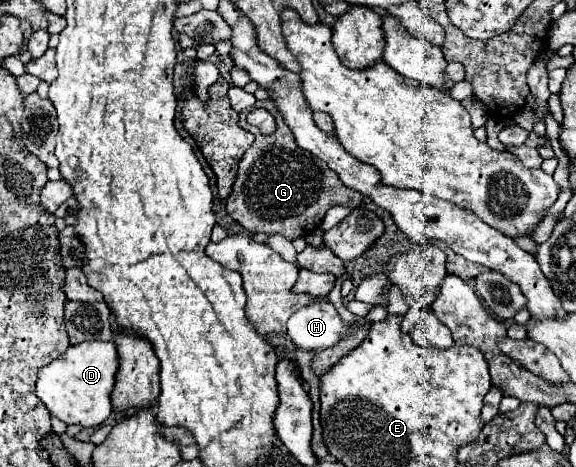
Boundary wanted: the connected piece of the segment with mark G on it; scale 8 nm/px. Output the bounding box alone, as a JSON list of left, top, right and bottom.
[227,99,363,241]

